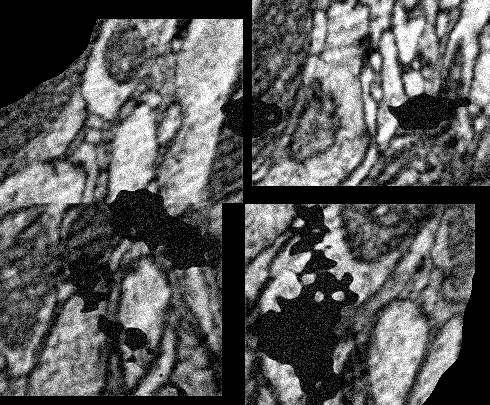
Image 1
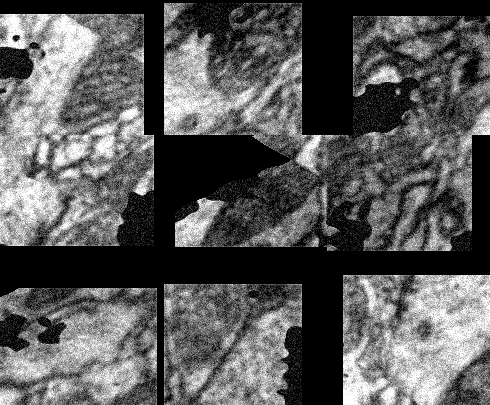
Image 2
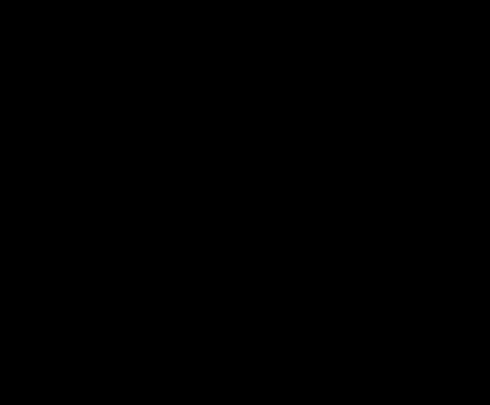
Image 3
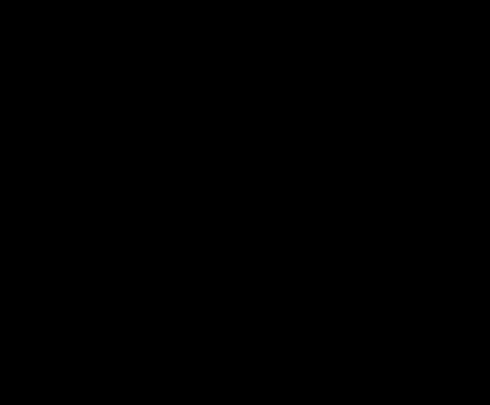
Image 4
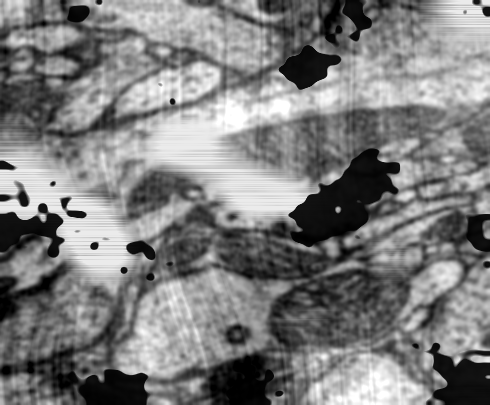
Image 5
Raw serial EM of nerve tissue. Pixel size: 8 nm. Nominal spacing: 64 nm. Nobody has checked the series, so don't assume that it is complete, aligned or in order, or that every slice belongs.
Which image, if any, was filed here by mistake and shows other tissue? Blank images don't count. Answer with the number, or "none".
none

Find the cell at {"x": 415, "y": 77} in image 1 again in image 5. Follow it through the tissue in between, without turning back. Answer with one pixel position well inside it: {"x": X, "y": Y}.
{"x": 413, "y": 258}

